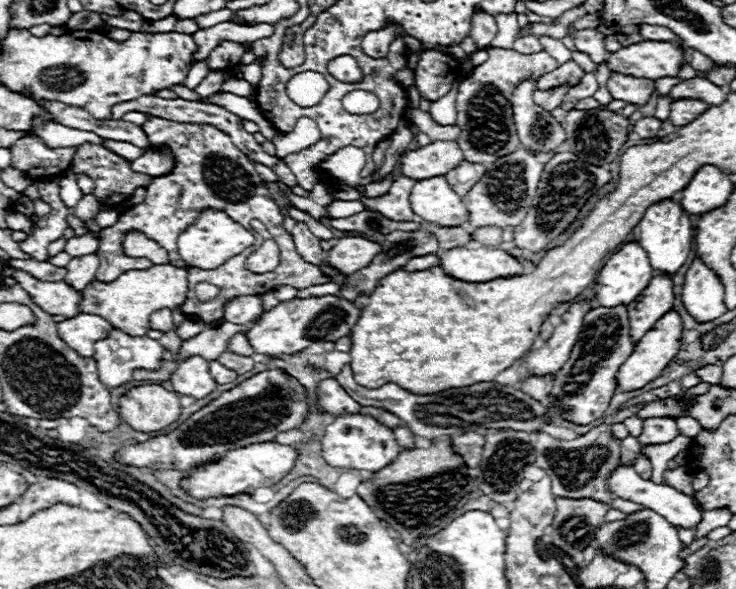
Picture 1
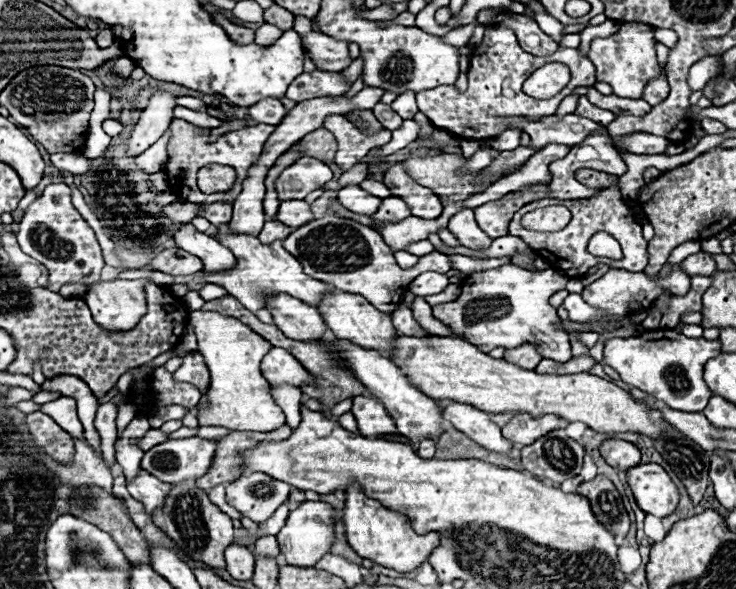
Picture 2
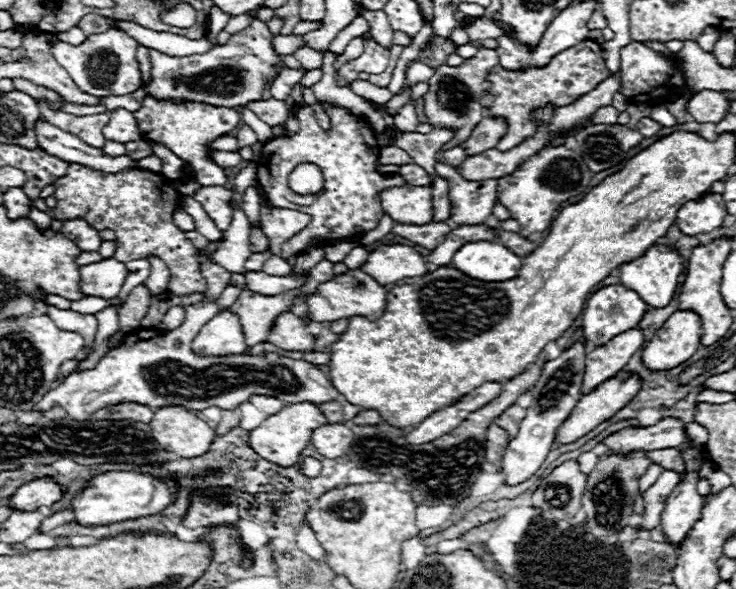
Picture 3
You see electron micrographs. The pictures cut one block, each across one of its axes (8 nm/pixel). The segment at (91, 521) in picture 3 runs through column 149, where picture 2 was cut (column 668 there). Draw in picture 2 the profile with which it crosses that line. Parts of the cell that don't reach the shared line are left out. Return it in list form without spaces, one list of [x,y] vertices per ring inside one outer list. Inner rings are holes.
[[[638,464],[628,472],[628,484],[636,504],[646,514],[666,518],[678,508],[680,492],[666,470],[658,464]]]

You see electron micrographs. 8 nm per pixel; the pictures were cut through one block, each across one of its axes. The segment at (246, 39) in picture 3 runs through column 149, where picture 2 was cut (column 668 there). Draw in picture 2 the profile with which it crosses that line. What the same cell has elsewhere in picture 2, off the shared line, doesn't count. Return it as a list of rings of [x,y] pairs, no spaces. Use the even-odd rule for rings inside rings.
[[[660,74],[654,82],[650,82],[650,84],[646,86],[642,98],[644,98],[646,102],[650,102],[652,106],[656,106],[656,104],[661,103],[667,98],[668,92],[670,92],[670,88],[668,88],[668,82],[666,82],[666,74]]]

